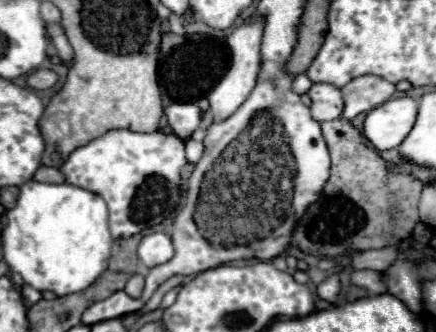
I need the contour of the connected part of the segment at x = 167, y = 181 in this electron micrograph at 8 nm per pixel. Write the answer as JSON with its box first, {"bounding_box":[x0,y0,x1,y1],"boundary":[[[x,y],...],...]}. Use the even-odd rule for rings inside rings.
{"bounding_box":[61,129,187,237],"boundary":[[[127,129],[105,135],[75,149],[61,165],[67,183],[101,195],[109,207],[111,235],[131,237],[159,225],[181,203],[181,169],[187,165],[185,143],[173,133],[133,133]]]}

